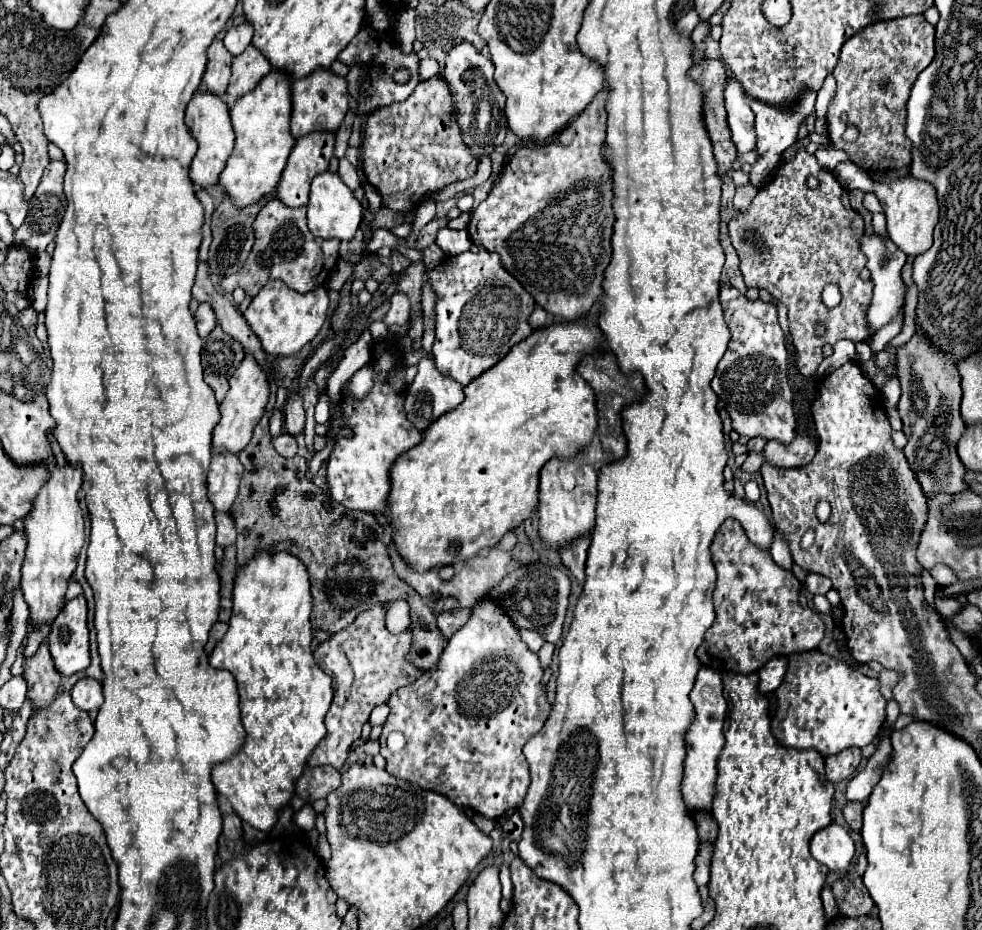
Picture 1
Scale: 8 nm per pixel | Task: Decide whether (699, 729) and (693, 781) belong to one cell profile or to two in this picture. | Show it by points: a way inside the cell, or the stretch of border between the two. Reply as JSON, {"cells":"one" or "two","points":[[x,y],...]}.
{"cells":"one","points":[[700,755]]}

